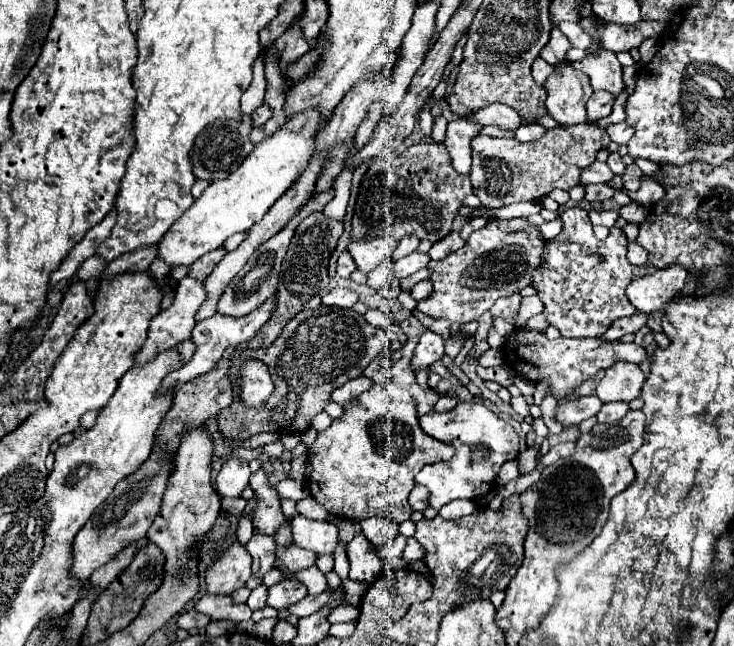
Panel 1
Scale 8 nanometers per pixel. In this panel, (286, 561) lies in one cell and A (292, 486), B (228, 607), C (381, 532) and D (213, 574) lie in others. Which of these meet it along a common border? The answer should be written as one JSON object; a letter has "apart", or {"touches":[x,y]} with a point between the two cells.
{"A":"apart","B":"apart","C":"apart","D":"apart"}

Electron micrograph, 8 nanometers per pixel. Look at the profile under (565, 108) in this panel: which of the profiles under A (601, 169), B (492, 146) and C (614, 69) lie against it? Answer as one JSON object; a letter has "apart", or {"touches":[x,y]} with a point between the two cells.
{"A":"apart","B":{"touches":[570,125]},"C":{"touches":[584,74]}}

